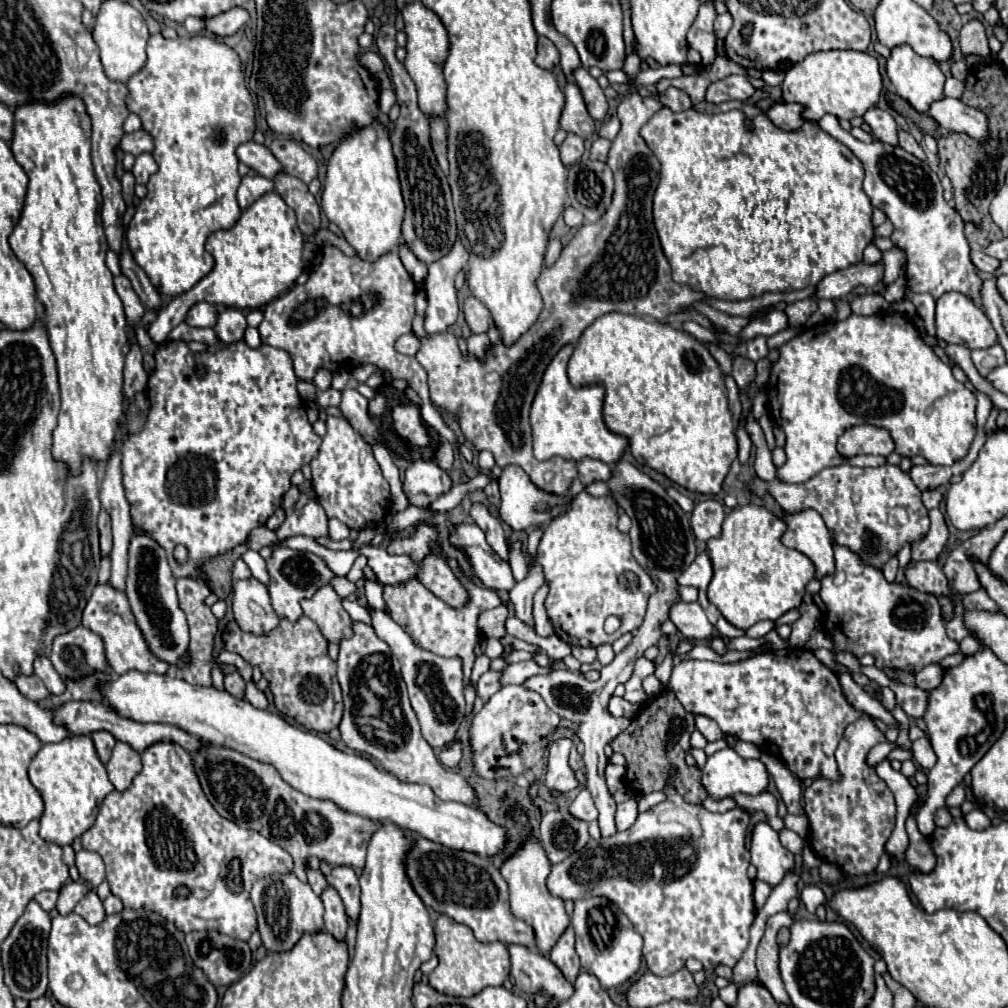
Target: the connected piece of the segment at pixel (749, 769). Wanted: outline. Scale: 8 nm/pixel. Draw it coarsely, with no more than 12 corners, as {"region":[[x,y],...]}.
{"region":[[733,748],[703,766],[713,800],[763,794],[769,774]]}

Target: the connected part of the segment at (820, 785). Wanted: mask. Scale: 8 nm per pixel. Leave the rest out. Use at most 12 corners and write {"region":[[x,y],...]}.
{"region":[[869,716],[803,794],[809,846],[855,876],[877,868],[895,798],[867,764]]}

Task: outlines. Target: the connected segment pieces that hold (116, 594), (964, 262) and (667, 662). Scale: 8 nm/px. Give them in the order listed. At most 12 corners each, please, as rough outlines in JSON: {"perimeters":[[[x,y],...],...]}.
{"perimeters":[[[97,584],[81,624],[101,636],[113,672],[163,674],[121,590]],[[819,126],[863,162],[893,222],[907,288],[981,306],[963,218],[937,174],[899,146]],[[670,651],[655,672],[657,679],[668,688],[673,669]]]}

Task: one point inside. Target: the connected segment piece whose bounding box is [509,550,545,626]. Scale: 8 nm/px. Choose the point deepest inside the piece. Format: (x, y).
(521, 596)

